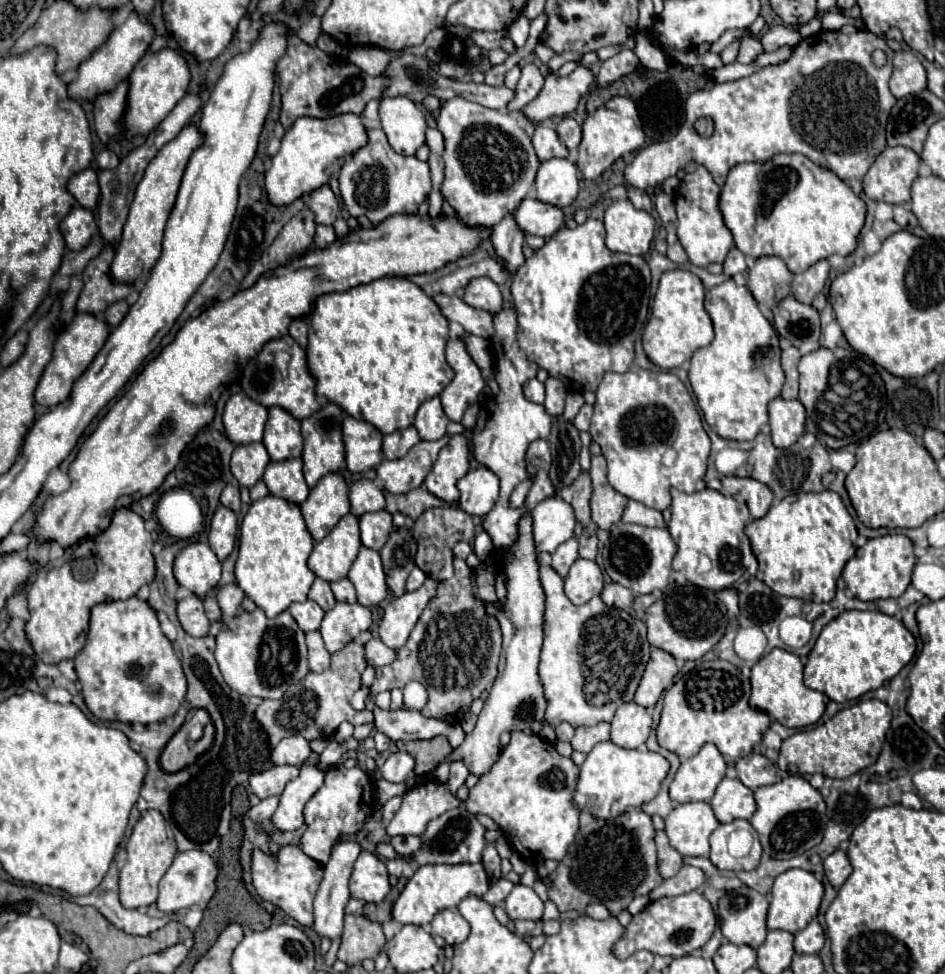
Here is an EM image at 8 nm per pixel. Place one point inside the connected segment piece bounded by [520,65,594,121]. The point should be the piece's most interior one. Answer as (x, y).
(560, 95)

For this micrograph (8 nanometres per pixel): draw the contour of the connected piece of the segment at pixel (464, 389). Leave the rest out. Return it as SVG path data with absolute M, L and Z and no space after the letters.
M462 339L450 341L446 347L446 361L454 371L452 383L440 393L444 413L450 421L460 421L464 411L478 403L478 395L484 389L484 379L476 363L466 353Z

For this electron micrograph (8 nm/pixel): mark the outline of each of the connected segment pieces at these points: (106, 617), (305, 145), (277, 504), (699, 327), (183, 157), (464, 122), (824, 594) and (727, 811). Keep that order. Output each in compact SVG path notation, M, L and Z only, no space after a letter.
M138 597L92 607L86 645L74 657L74 669L82 685L84 703L100 721L144 725L164 721L178 711L186 697L180 659L160 631L154 609Z
M342 113L326 119L316 119L316 117L300 117L284 135L280 151L272 157L272 165L266 171L266 191L270 195L270 201L274 205L290 205L294 199L302 197L304 193L310 193L322 185L328 183L328 179L344 165L348 155L354 155L358 149L362 149L368 143L368 133L362 123L362 115L354 113Z
M274 495L254 501L242 519L238 543L234 569L236 585L266 613L266 617L276 617L294 601L306 601L308 589L316 577L306 565L314 539L306 529L298 505Z
M682 269L666 271L660 277L652 315L642 333L642 347L648 359L660 369L674 369L684 365L696 349L710 345L712 339L714 339L714 329L704 309L702 281L690 271L682 271Z
M186 125L172 141L168 141L148 163L142 181L136 187L134 201L128 211L128 219L124 225L122 241L116 247L116 257L112 261L112 277L120 283L136 283L146 271L154 267L154 263L160 257L162 251L162 237L164 237L164 227L170 217L170 211L176 203L178 187L184 175L184 169L188 165L190 155L204 143L204 133L196 125Z
M454 97L442 103L438 129L446 139L442 155L446 163L446 179L442 195L464 225L494 227L530 195L540 161L530 137L512 115Z
M834 491L788 495L770 511L746 527L752 551L758 559L758 577L778 595L814 603L832 601L836 581L846 561L856 553L856 525L842 499Z
M724 777L716 787L710 805L720 823L730 823L734 819L750 819L756 811L754 793L744 787L740 779L728 777Z

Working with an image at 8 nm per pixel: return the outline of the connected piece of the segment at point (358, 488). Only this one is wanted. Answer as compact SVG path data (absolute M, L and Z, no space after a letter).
M370 479L354 481L350 485L348 497L350 497L350 513L354 517L362 517L364 513L370 513L370 511L380 511L386 505L380 485Z

